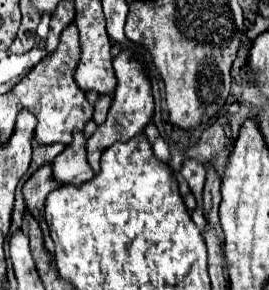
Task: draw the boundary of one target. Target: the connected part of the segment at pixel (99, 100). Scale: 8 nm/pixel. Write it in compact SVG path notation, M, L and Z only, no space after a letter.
M89 92L87 100L95 106L95 114L93 114L95 124L103 124L105 116L107 116L107 110L111 106L111 96L109 94L93 94L93 92Z

